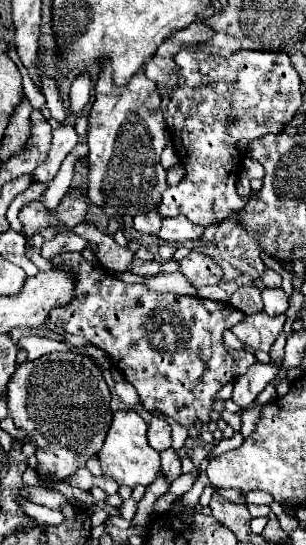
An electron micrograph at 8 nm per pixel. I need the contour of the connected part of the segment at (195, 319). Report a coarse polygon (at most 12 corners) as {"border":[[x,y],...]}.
{"border":[[81,253],[55,327],[107,351],[147,411],[207,425],[255,357],[245,315],[157,293]]}

